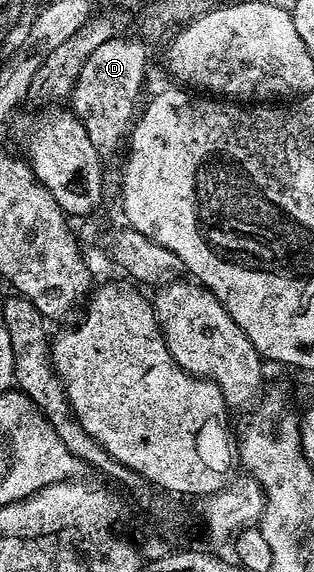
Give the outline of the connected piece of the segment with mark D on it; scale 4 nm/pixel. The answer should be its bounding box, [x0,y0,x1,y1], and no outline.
[69,36,146,158]

